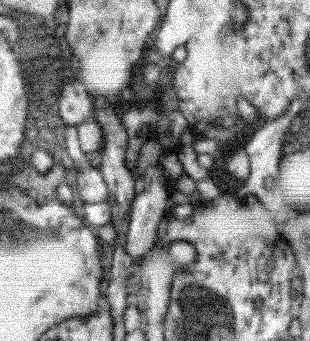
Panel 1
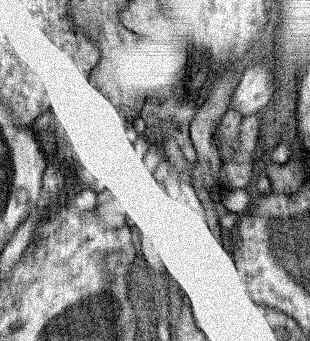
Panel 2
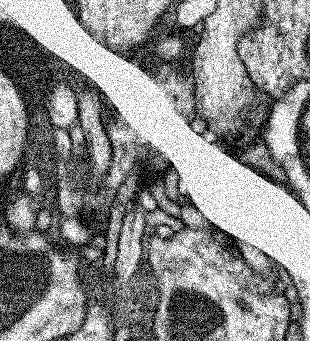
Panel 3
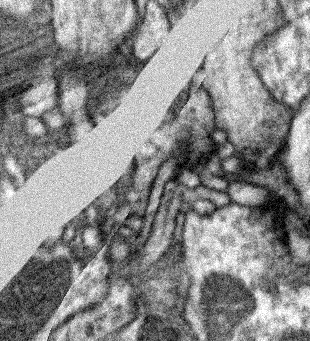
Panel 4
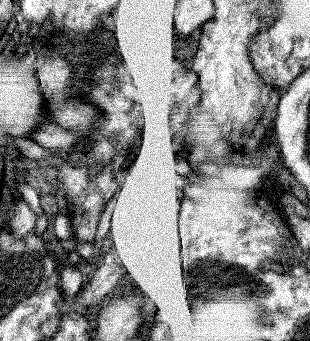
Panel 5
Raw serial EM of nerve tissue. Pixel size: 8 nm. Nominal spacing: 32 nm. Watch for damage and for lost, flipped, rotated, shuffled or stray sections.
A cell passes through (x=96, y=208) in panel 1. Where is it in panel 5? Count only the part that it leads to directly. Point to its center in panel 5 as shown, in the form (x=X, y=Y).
(x=62, y=229)

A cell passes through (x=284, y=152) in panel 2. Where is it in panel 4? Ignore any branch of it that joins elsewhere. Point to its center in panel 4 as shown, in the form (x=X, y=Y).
(x=14, y=170)

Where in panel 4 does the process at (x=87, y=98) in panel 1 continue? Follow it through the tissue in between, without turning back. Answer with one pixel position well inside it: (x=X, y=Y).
(x=40, y=96)

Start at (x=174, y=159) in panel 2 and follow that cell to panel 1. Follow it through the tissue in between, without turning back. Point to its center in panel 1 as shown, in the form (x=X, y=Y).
(x=152, y=151)

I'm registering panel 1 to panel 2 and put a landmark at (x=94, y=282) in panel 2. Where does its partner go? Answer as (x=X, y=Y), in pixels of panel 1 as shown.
(x=198, y=271)

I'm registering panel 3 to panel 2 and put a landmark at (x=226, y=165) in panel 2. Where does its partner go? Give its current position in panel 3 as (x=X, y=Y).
(x=83, y=190)

